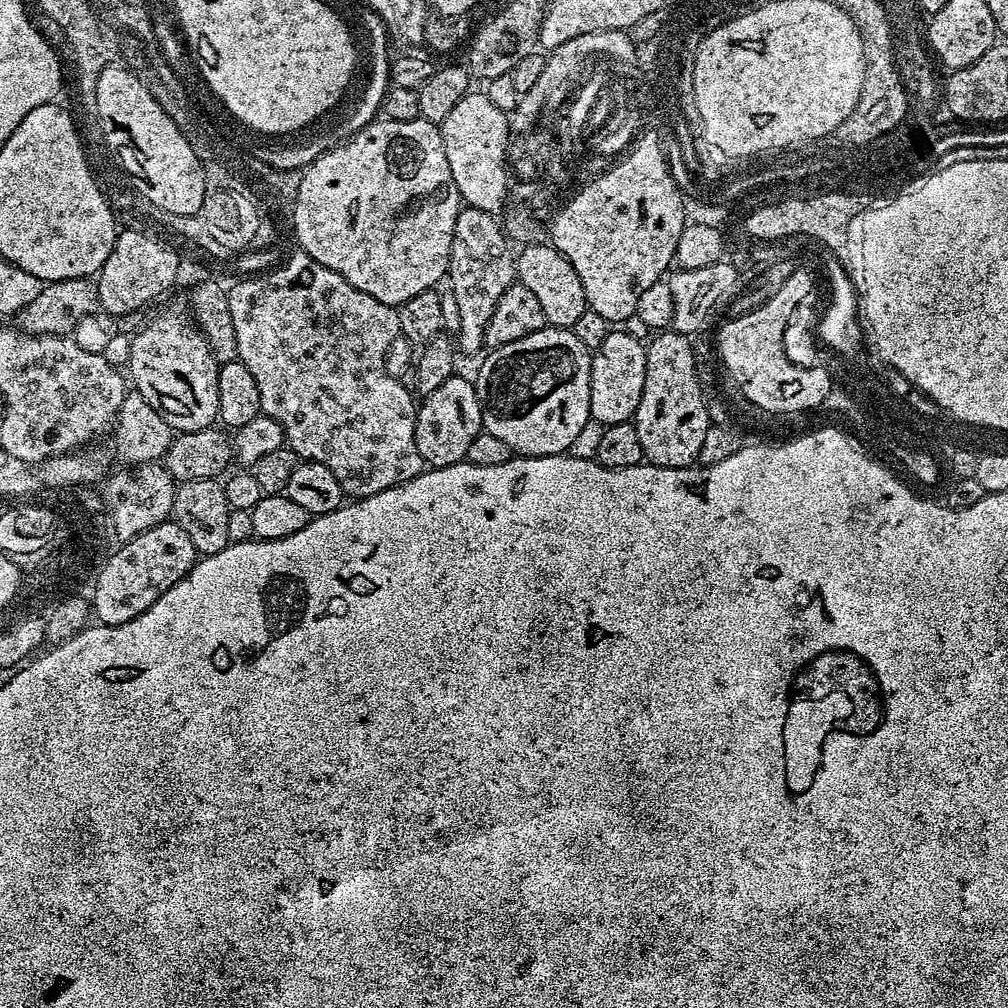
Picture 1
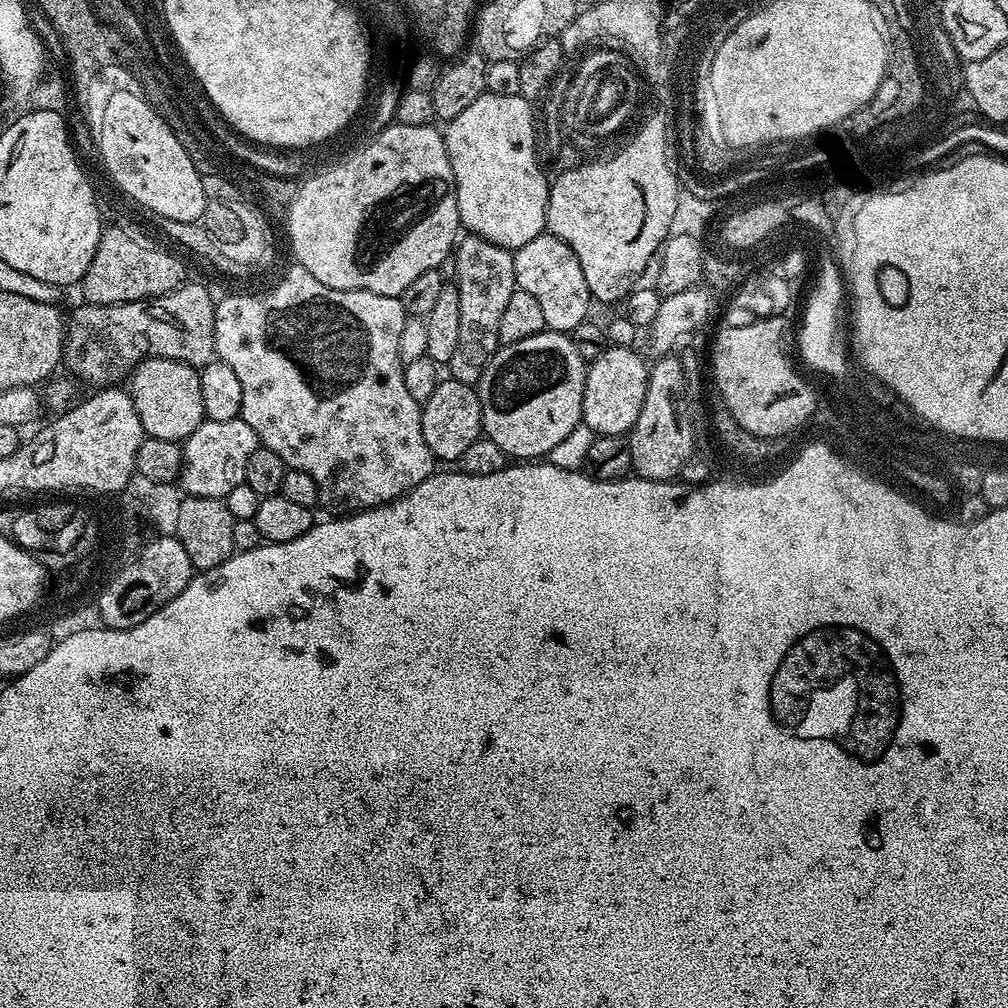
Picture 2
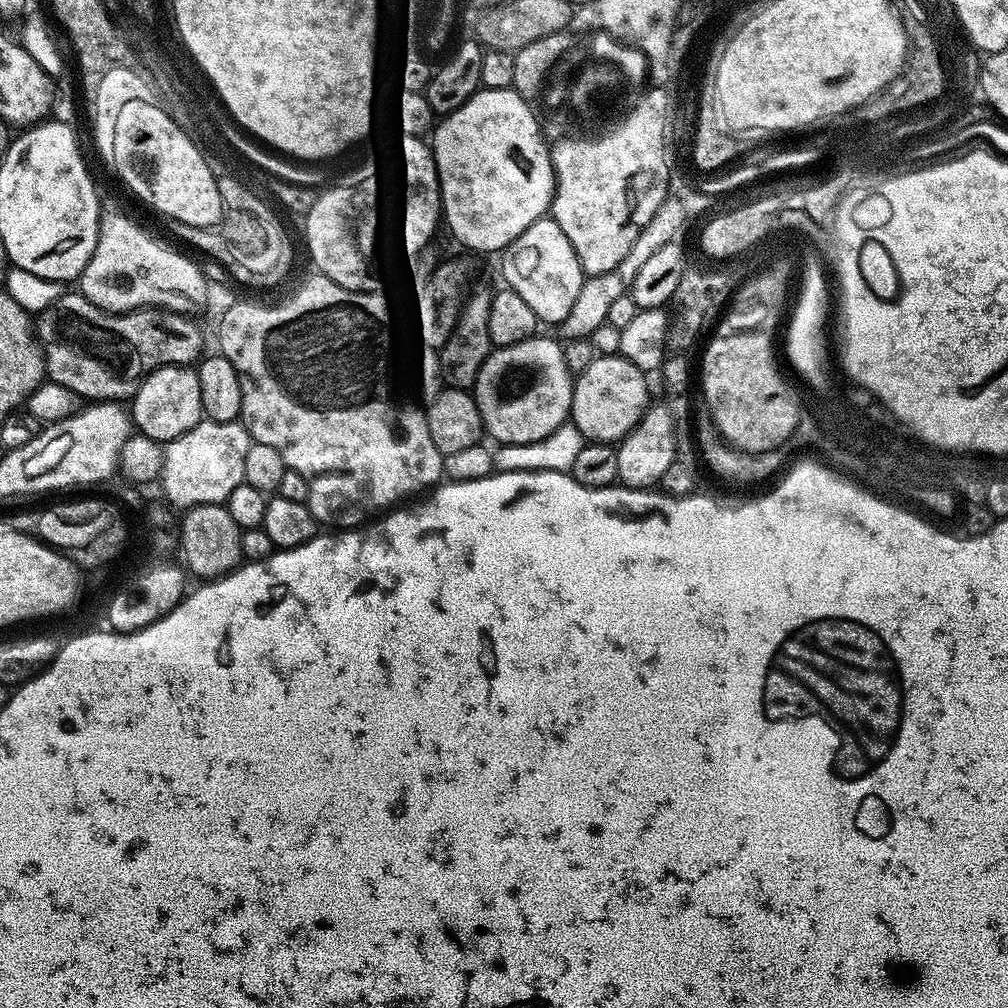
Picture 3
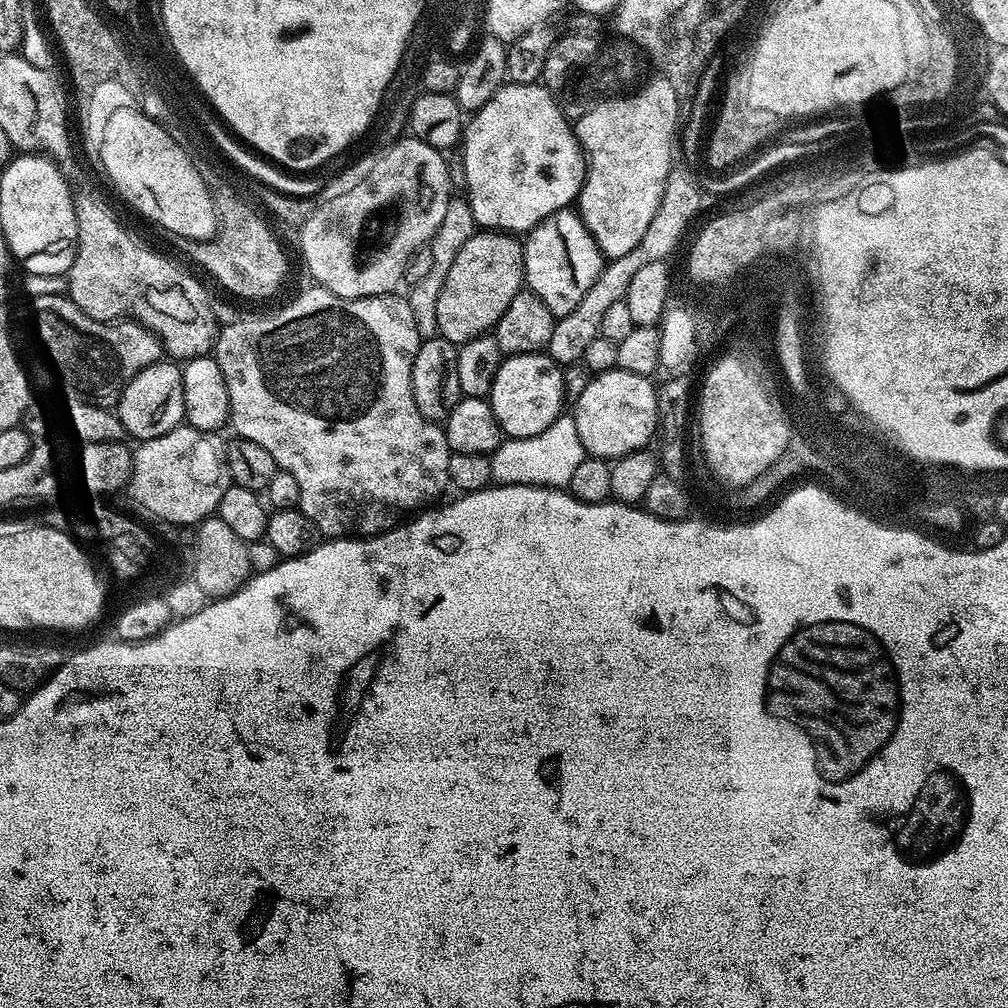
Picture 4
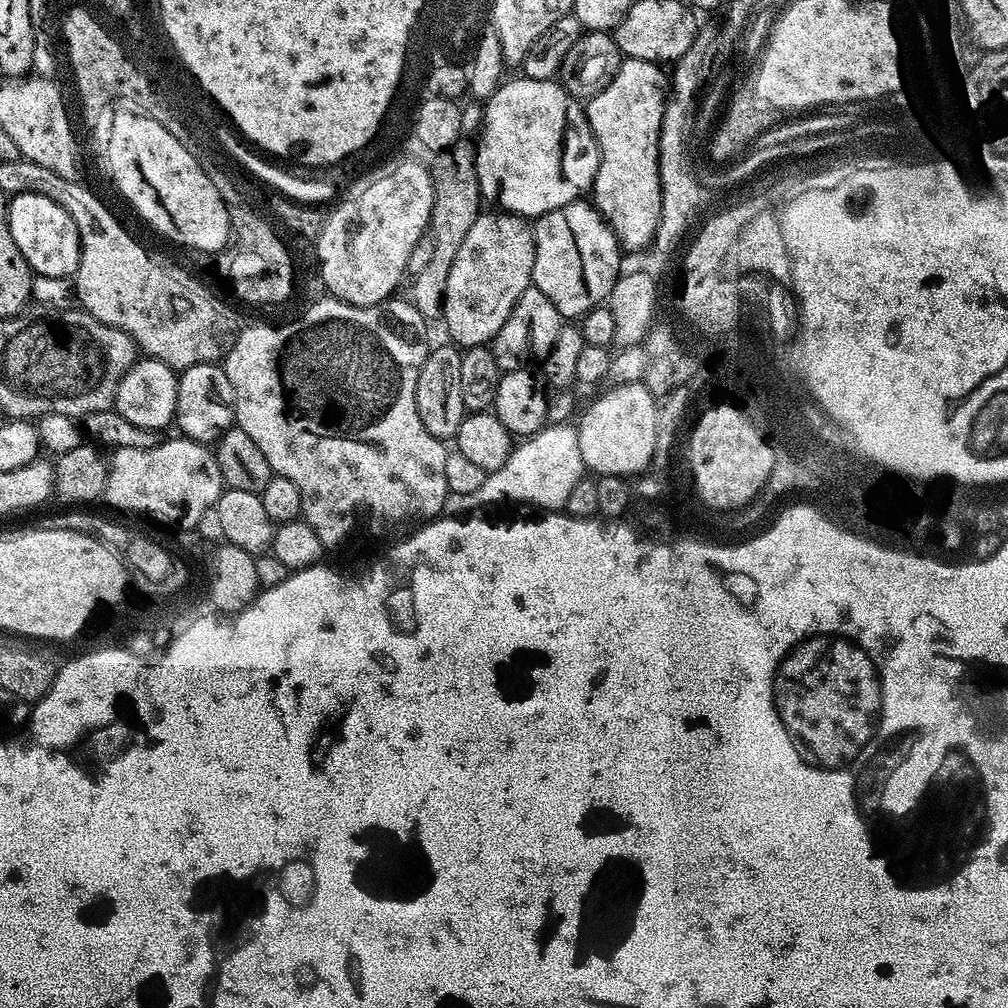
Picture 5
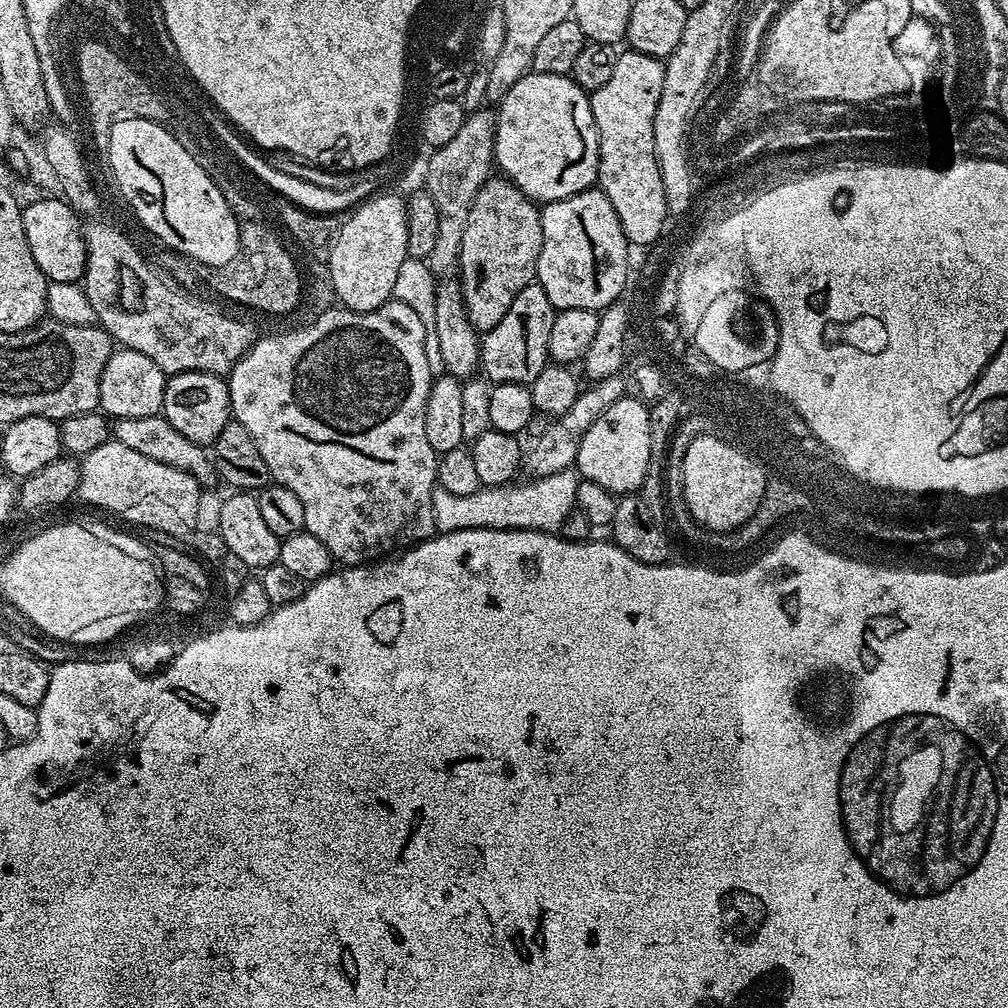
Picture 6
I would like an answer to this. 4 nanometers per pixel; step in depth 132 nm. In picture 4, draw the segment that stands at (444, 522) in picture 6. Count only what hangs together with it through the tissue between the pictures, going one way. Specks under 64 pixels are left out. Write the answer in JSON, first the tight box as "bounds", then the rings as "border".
{"bounds":[492,414,585,489],"border":[[[562,414],[542,434],[514,440],[505,439],[497,452],[492,453],[492,478],[497,485],[532,484],[535,488],[563,489],[569,482],[578,462],[585,458],[582,438],[578,438],[575,419]]]}

